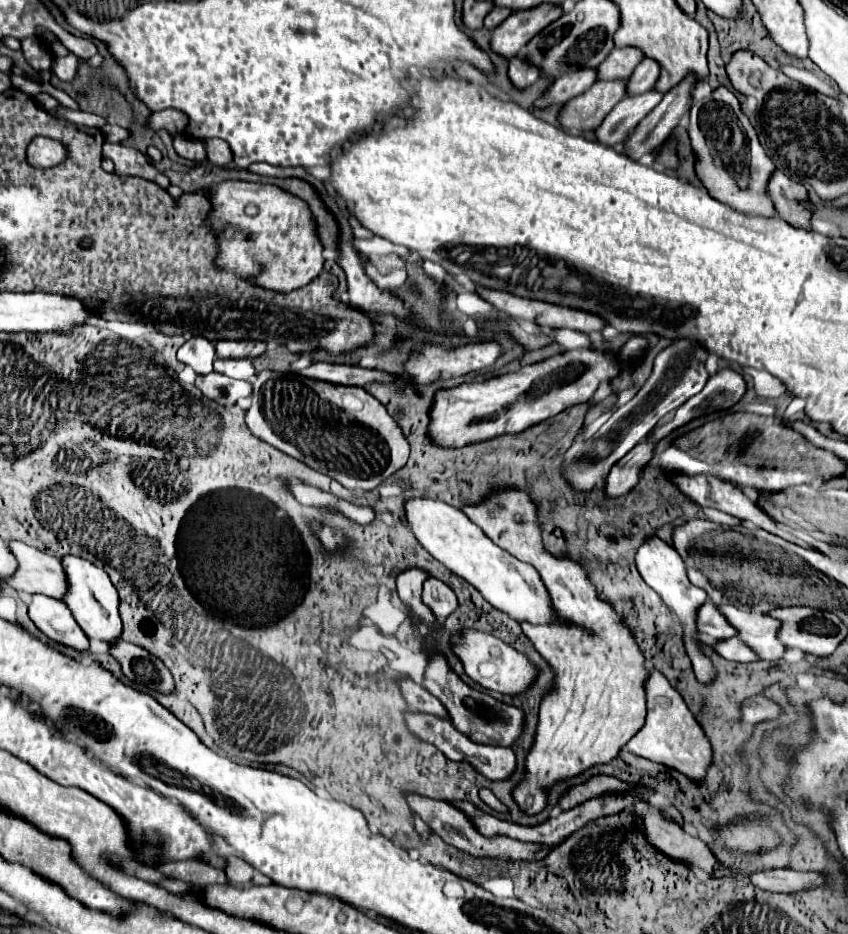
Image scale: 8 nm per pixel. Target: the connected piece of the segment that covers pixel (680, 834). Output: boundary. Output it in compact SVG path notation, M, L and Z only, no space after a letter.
M633 809L635 815L641 815L645 819L645 835L665 855L677 861L685 861L693 867L703 869L705 873L713 875L715 869L721 867L721 863L715 859L713 851L699 839L687 835L679 823L673 819L665 819L659 815L651 815L647 811Z

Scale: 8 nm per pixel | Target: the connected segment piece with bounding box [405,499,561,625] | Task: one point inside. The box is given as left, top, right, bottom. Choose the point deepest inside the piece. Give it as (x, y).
(513, 587)

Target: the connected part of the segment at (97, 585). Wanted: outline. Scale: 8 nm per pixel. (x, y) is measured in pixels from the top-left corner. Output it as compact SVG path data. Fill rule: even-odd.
M75 555L61 557L61 565L67 577L67 591L63 595L63 603L69 607L69 611L73 613L85 635L89 639L97 639L103 643L115 641L121 635L121 617L117 611L119 597L113 583L109 581L109 575L103 569L95 567L93 563Z

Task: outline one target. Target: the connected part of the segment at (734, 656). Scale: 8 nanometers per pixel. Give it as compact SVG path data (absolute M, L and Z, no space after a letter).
M737 637L717 641L717 643L713 645L713 649L715 649L721 657L725 657L725 659L729 659L729 661L749 663L749 661L757 661L757 659L759 659L745 643L743 643L741 639L737 639Z

